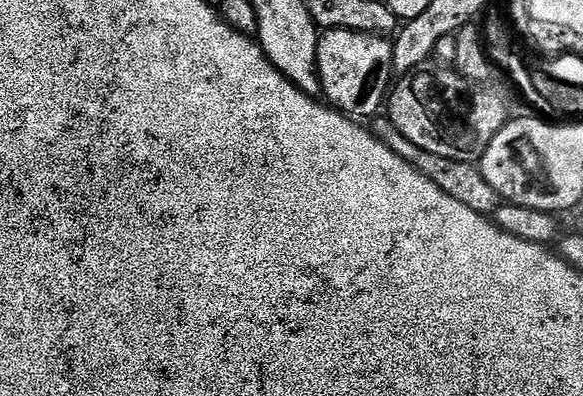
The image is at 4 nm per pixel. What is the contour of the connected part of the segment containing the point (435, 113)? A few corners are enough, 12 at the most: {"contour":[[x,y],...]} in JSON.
{"contour":[[447,67],[410,71],[385,111],[416,152],[475,163],[506,101]]}

